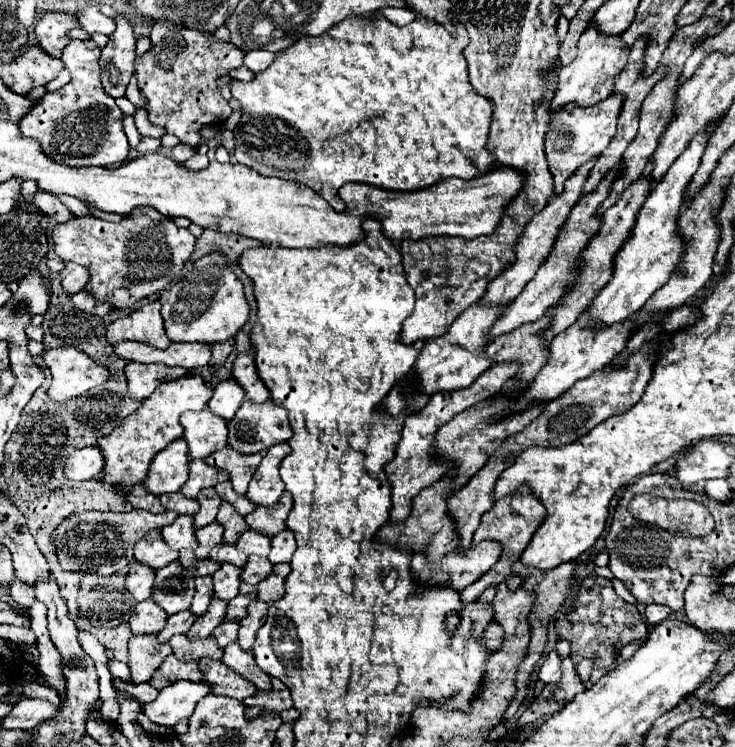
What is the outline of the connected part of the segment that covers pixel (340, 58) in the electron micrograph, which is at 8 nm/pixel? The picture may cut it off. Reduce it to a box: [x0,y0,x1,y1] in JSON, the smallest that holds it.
[231,16,495,212]

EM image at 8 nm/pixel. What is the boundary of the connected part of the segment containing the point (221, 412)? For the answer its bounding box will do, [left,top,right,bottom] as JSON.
[207,378,245,420]

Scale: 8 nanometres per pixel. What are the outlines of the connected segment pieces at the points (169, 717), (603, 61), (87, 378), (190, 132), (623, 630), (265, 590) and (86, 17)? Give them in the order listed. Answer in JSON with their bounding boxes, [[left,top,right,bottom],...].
[[147,680,211,728],[551,24,629,110],[41,346,109,402],[135,22,243,148],[555,576,649,670],[257,564,291,602],[77,4,117,36]]

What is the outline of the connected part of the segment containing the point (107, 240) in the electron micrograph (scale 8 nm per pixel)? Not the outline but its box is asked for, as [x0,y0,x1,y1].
[53,208,197,308]

